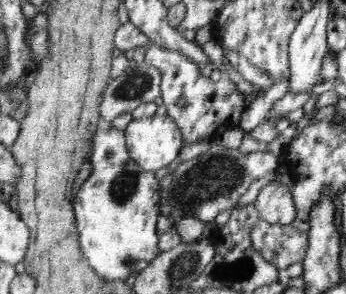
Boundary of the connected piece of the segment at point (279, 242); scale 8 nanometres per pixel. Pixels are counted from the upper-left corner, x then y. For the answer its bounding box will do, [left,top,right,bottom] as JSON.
[250,219,308,269]

